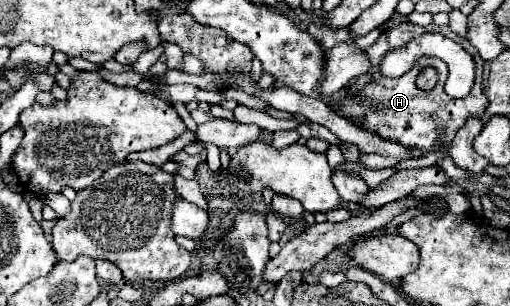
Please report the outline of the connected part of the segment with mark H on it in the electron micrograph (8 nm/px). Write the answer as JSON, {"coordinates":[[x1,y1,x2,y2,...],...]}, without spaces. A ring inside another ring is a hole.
{"coordinates":[[401,24,397,28,391,28,391,30,385,30,379,40,367,48,367,56,371,58,371,72,373,72,373,84,366,84,357,94,350,98,345,98,337,106,337,111,340,115,344,116,350,122,358,124,367,132,373,132,385,140,391,140,391,142,401,142,403,146,417,146,417,148,433,148,435,144,441,144,443,148,449,146,449,140,453,140,453,132,457,132,457,128,461,128,461,124,465,124,465,116,481,116,483,110,485,110,485,98,483,98,483,92,481,92,481,74,483,74,483,58,479,56,477,48,457,36,449,26,427,26,427,28,421,28,421,26,415,26,415,24],[425,32,439,32,443,36,449,36,451,40,455,40,457,44,461,44,469,54,473,54,475,58,475,64,477,64,477,74,475,74,475,84,469,92,469,96,465,98,449,98,447,92,443,90,445,86,445,80,447,80,447,64,439,58,431,58,431,56,421,56,411,70,407,70,403,76,399,78,389,78,389,76,383,76,381,70,379,70,379,64,383,60,385,54,397,50,397,48,403,48,407,42,411,42,413,38,425,34],[423,66,433,66,439,74,439,82,433,90,429,92,423,92,415,86,415,78,419,74,419,70]]}

